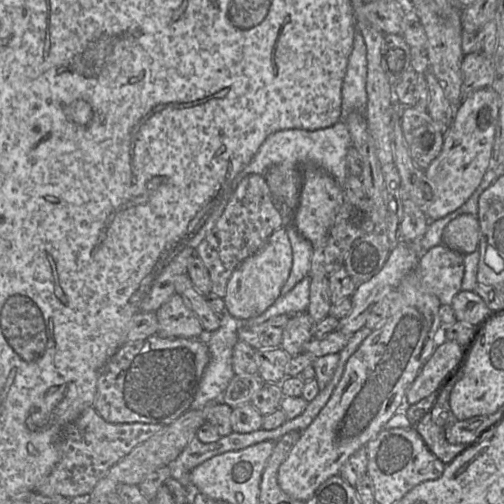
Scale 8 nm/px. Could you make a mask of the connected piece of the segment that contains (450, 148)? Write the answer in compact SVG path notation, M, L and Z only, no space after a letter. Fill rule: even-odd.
M492 88L477 90L456 106L453 122L444 132L441 152L425 170L434 193L434 201L424 209L430 220L443 218L463 205L492 166L498 112L499 96Z

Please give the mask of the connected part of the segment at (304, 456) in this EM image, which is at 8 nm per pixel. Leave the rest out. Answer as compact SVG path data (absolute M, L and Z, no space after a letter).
M415 269L402 279L398 289L403 295L403 307L382 327L373 330L349 358L342 378L329 401L302 432L300 439L280 465L277 481L280 488L289 496L307 501L323 482L338 475L348 458L375 438L385 428L386 423L407 405L408 390L438 347L434 342L434 336L443 325L440 316L442 304L439 299L421 291Z

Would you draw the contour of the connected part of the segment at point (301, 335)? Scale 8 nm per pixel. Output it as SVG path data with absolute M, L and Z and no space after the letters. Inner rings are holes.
M307 312L291 315L284 332L280 347L294 357L303 352L304 345L312 339L315 323Z

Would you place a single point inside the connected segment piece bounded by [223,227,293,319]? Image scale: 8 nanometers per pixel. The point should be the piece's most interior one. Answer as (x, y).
(256, 283)

